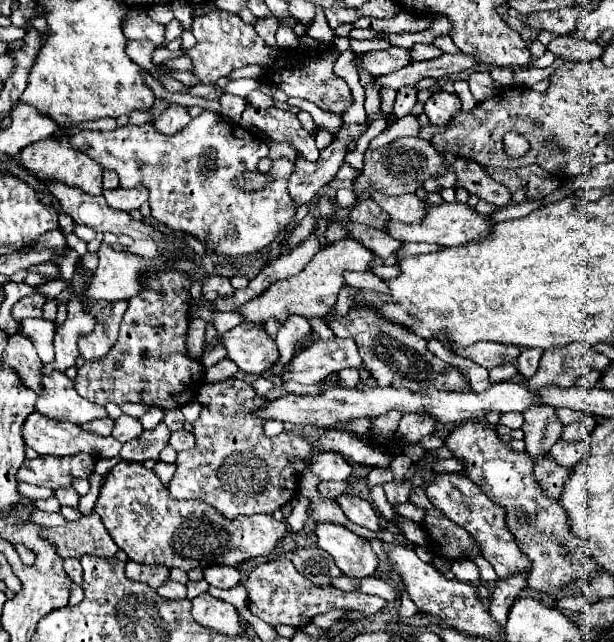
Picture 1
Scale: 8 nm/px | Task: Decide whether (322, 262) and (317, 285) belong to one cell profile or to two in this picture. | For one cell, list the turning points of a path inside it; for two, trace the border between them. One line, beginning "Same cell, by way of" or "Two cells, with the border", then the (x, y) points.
Same cell, by way of (321, 274)

